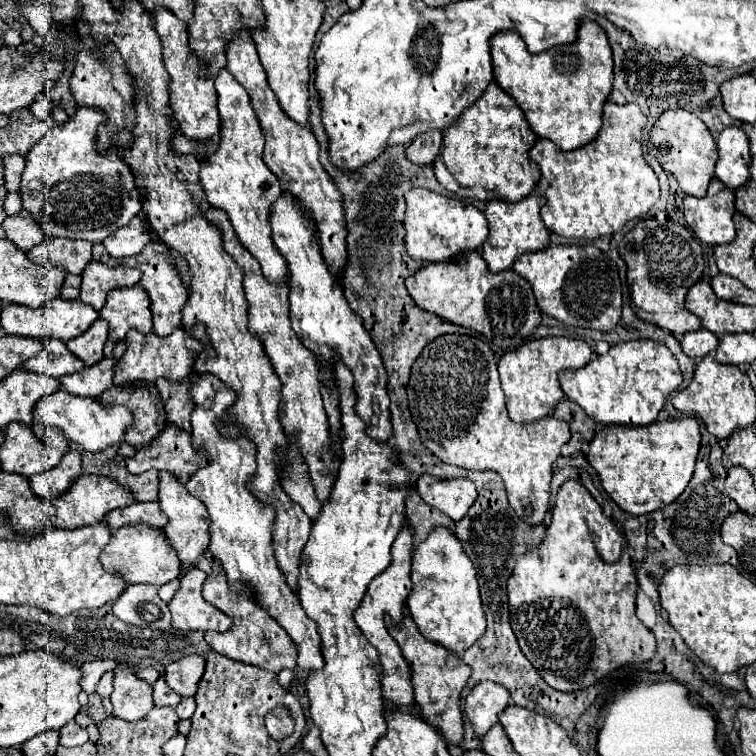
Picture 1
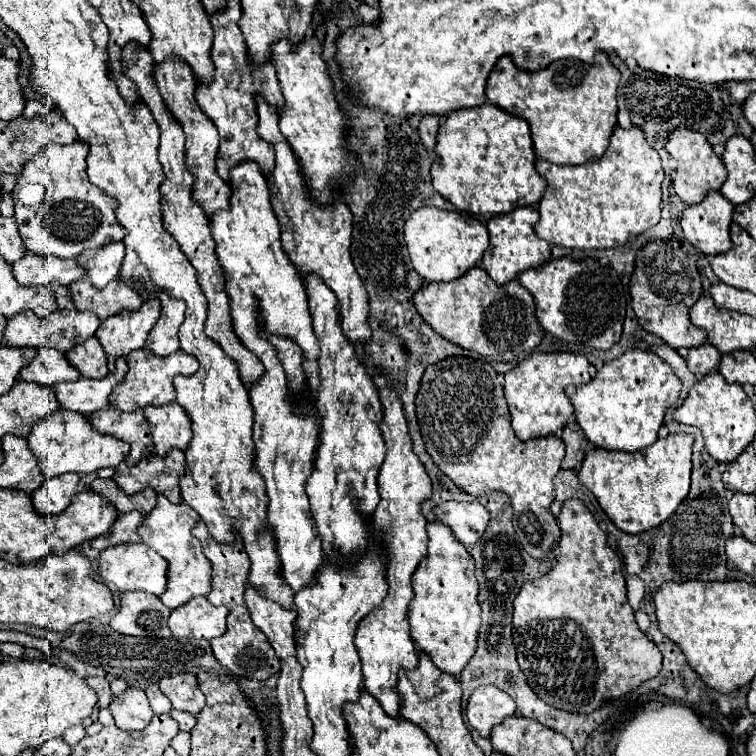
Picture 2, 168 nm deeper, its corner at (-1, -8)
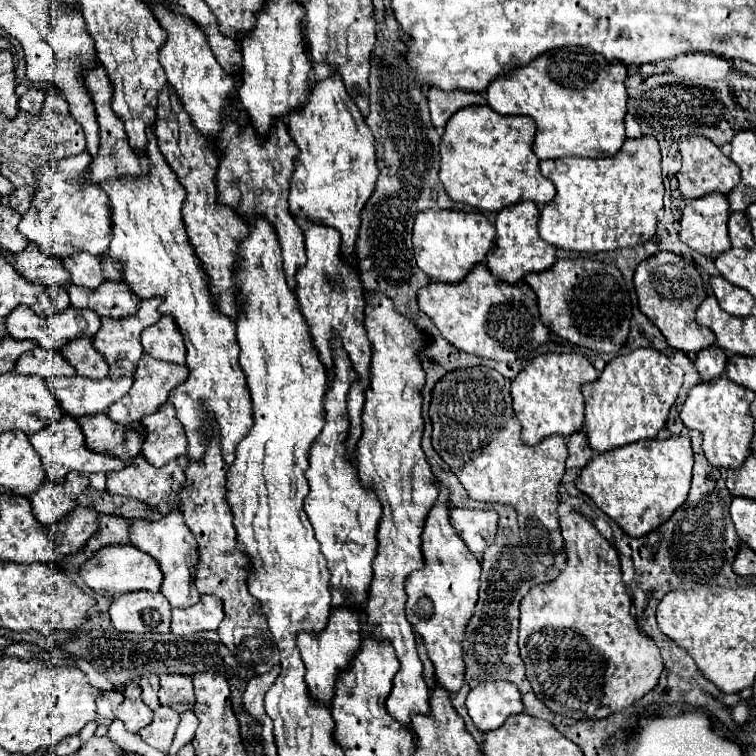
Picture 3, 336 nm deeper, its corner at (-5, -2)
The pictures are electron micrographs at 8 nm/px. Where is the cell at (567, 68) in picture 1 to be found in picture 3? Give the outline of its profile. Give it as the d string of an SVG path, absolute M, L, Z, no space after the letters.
M557 50L535 58L529 66L517 68L509 76L491 80L487 86L487 104L499 114L527 114L535 120L537 134L533 150L539 160L565 156L607 158L615 156L625 142L625 76L627 66L621 62L583 62L577 54Z

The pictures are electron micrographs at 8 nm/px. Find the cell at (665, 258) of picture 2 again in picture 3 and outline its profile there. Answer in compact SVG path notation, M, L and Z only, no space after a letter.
M657 252L637 266L635 290L641 312L661 330L661 334L673 348L693 356L699 350L715 344L715 334L711 334L707 326L699 326L695 322L695 310L705 300L705 290L693 262L673 252Z

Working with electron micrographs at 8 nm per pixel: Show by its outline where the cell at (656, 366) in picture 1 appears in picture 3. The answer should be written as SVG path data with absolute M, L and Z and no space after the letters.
M637 348L631 354L611 360L595 382L587 382L581 386L581 394L585 398L585 430L591 448L597 452L607 452L643 438L655 438L667 422L669 410L675 404L681 384L683 370L679 370L679 366L675 366L663 352L655 348Z

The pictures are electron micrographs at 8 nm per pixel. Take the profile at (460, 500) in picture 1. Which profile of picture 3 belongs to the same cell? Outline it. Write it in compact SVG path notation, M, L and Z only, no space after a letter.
M451 508L449 516L453 528L459 530L463 540L467 540L467 546L475 556L481 556L487 550L487 546L493 544L495 530L497 530L495 510Z

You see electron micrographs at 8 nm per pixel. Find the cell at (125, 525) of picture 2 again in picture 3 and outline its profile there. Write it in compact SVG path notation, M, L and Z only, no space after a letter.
M103 514L99 518L99 530L89 538L89 542L85 544L83 550L85 552L97 552L103 546L127 544L129 542L129 526L131 526L131 522L127 518Z

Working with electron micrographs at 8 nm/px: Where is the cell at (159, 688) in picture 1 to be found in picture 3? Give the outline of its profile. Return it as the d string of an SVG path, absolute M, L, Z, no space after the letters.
M145 674L139 680L139 686L143 688L143 700L145 700L145 704L151 710L159 708L159 698L157 698L157 692L159 692L159 676L157 674Z

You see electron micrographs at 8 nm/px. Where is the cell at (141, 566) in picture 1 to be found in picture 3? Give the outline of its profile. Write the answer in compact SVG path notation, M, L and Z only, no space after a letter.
M125 544L125 546L105 546L103 550L97 550L79 570L81 578L89 588L93 588L97 594L105 596L119 596L123 592L135 592L135 590L151 590L159 592L163 574L149 554L141 552L139 548Z

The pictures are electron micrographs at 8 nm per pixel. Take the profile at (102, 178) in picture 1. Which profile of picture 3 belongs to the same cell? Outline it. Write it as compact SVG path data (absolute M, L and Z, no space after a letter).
M85 150L77 156L67 156L35 170L37 190L31 208L19 222L19 232L49 256L67 258L79 252L107 252L111 242L111 206L107 194L85 176L91 160L91 154Z

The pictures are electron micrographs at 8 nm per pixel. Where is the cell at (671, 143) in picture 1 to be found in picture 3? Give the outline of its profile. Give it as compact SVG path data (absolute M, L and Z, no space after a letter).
M683 136L679 142L679 152L681 152L681 172L677 174L679 180L679 190L687 200L699 198L709 192L731 192L733 186L739 182L739 168L727 158L709 138L705 136Z

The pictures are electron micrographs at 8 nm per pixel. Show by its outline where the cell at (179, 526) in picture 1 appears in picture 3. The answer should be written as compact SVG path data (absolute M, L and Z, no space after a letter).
M171 510L169 514L165 514L161 520L135 520L129 528L129 542L133 546L137 546L139 550L147 552L149 556L153 556L163 572L163 584L161 584L161 594L169 600L171 606L191 606L195 602L199 602L201 594L195 588L195 536L193 532L187 528L183 514L179 510Z

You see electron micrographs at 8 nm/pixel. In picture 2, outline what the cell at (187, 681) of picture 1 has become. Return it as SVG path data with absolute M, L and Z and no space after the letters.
M177 674L161 678L159 688L171 700L173 710L199 714L205 706L205 696L199 690L197 678L193 674Z

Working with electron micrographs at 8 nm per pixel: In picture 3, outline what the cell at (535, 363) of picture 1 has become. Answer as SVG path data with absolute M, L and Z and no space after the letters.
M541 354L533 358L511 382L513 412L523 426L521 440L535 446L545 436L571 436L575 430L579 430L583 426L585 408L579 386L593 380L597 380L597 370L581 354Z

